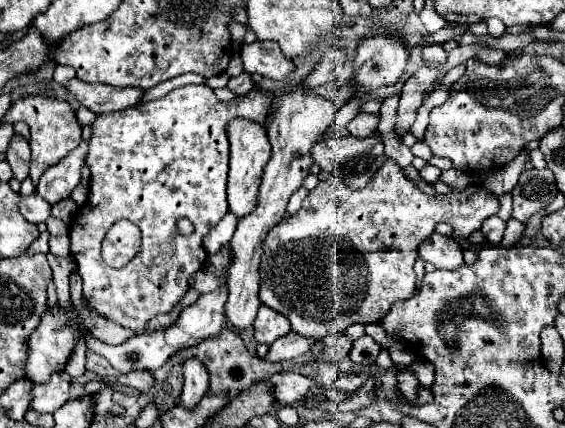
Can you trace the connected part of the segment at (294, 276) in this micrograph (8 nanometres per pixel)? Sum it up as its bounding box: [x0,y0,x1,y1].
[259,159,497,341]

